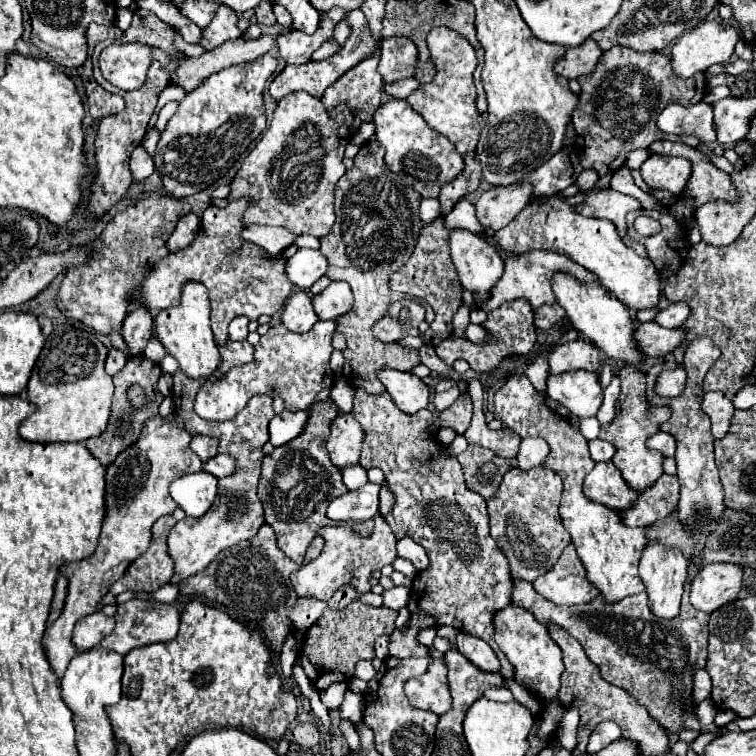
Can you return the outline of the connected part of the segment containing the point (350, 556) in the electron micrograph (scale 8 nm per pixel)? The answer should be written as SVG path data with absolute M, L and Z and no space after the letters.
M378 513L378 517L374 517L374 531L368 537L358 535L350 525L326 525L322 529L318 529L316 535L320 535L324 539L324 549L322 553L310 561L308 565L302 565L300 569L296 569L290 575L290 583L294 585L296 593L306 597L316 597L320 601L328 601L340 587L350 585L354 587L358 593L368 593L370 591L370 579L372 579L372 571L382 569L384 565L392 565L396 555L396 539L394 533L390 531L386 519Z

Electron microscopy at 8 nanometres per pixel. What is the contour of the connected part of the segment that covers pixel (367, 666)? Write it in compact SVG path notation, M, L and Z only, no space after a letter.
M360 661L358 665L356 665L356 677L358 679L364 679L364 681L370 681L372 677L374 677L374 669L372 669L372 663L370 661Z

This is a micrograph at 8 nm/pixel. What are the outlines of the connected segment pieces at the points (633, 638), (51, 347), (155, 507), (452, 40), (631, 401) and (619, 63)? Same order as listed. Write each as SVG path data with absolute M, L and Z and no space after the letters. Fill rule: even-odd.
M694 559L688 567L690 577L682 595L682 609L680 615L672 621L658 619L648 611L648 597L644 593L626 597L614 605L604 603L602 597L596 597L590 603L584 605L554 605L546 601L544 597L538 597L532 583L512 579L514 591L512 591L512 605L524 607L530 611L544 627L550 623L566 629L580 645L584 647L588 659L598 665L602 677L630 693L640 705L648 709L648 713L668 731L668 733L680 733L682 729L700 729L700 723L696 715L692 713L692 699L690 699L690 687L692 687L692 675L694 671L702 669L706 665L706 647L708 647L708 615L702 611L696 611L690 601L690 583L694 575L700 571L702 563L700 559ZM654 673L666 675L674 679L670 685L660 685L658 677Z
M70 323L54 327L54 331L46 337L46 343L42 347L42 353L32 369L32 377L26 387L26 397L32 405L36 405L36 411L24 419L18 427L18 435L32 443L54 443L54 441L86 441L90 437L100 435L106 429L108 417L110 417L110 403L112 403L112 377L104 371L108 349L104 343L90 331L82 327L74 327Z
M172 413L168 417L154 417L150 421L146 421L146 425L142 427L142 435L140 439L126 451L122 451L114 463L108 467L108 473L106 473L106 519L104 519L104 525L102 525L102 533L100 533L100 541L98 541L98 547L96 551L82 559L82 561L76 561L76 563L64 563L60 573L68 579L68 597L66 597L66 605L64 605L64 611L62 615L46 629L44 633L44 647L46 647L46 653L48 653L48 661L52 665L52 669L56 671L58 677L62 677L62 673L66 671L70 659L76 655L76 649L74 645L70 643L72 639L72 629L76 625L76 621L84 615L90 615L96 611L96 605L100 603L102 595L108 593L108 587L122 577L122 573L128 569L130 561L134 561L136 557L140 557L148 545L150 545L150 537L152 537L152 531L150 527L154 525L156 519L160 519L162 515L168 515L172 513L178 505L174 503L174 499L170 497L168 493L168 487L170 483L176 479L176 477L182 477L182 475L188 475L188 473L198 473L202 471L202 461L196 457L196 453L188 447L192 435L186 433L182 421L178 421L178 415Z
M448 27L432 29L428 33L426 43L430 49L430 61L436 69L436 75L430 83L420 85L420 89L410 93L406 97L406 101L412 105L412 109L416 113L422 115L422 119L426 119L426 123L430 125L432 131L450 139L454 143L456 151L460 155L466 155L476 149L480 131L486 121L486 117L480 115L474 107L476 87L474 87L472 73L478 65L476 55L474 55L474 47L462 35L458 35L456 31L452 31Z
M630 365L622 367L618 373L620 381L622 381L622 391L620 397L616 401L616 417L610 425L602 425L600 431L600 439L610 441L616 447L616 453L612 457L612 463L620 469L624 481L634 489L634 491L644 491L650 485L654 485L654 481L664 473L662 471L662 453L658 451L650 451L646 449L646 439L654 433L658 433L658 423L664 423L670 417L670 409L668 407L656 407L650 409L648 401L646 401L646 379L644 373L634 371Z
M614 47L606 51L596 65L594 75L580 77L582 93L578 97L578 109L572 113L576 129L576 141L580 165L584 169L596 169L598 175L610 175L624 165L626 155L634 149L646 149L652 141L670 139L682 141L690 147L698 147L700 139L692 135L668 135L656 129L660 111L670 103L690 107L700 103L706 93L704 73L696 73L690 79L676 79L672 75L668 57L662 53L636 53L628 47Z

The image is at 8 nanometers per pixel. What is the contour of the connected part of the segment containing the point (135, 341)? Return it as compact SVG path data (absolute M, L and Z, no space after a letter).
M134 307L122 321L122 339L130 355L140 355L152 335L152 315L144 307Z

